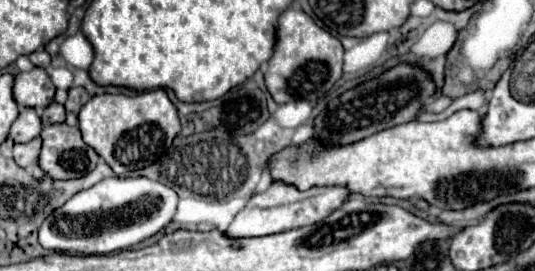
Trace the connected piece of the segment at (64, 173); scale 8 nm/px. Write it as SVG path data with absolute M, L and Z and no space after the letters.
M51 124L47 128L43 128L41 132L43 138L43 148L41 148L41 156L39 156L39 164L45 170L47 176L51 176L53 180L67 180L67 178L79 178L85 176L87 172L91 172L97 162L99 162L99 154L87 146L81 138L79 128L67 126L63 124Z

